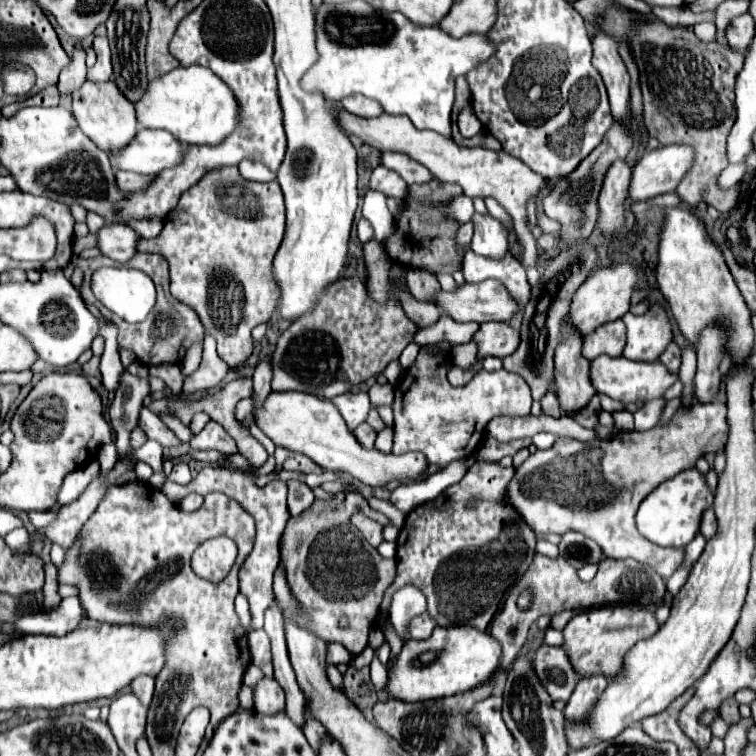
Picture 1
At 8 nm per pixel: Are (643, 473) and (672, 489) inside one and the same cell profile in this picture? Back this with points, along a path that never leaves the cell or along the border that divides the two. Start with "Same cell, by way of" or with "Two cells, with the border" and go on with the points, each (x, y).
Two cells, with the border (644, 536), (638, 531), (635, 522), (635, 516), (642, 501), (660, 483), (679, 475), (680, 471), (686, 471), (686, 469), (692, 469), (695, 466)

